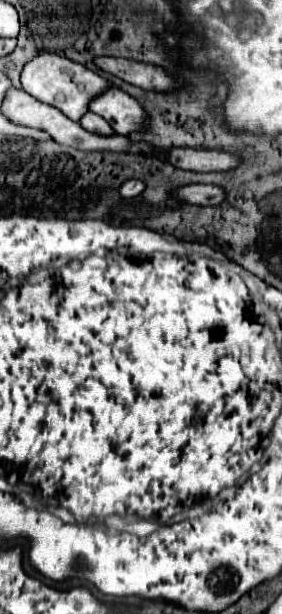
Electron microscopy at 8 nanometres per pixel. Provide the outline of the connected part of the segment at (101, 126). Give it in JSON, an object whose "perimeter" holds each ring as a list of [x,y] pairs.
{"perimeter":[[[88,112],[82,120],[80,120],[82,128],[86,128],[88,132],[94,132],[94,134],[102,134],[102,136],[114,136],[116,132],[112,130],[112,126],[102,118],[102,116],[96,116],[94,112]]]}

